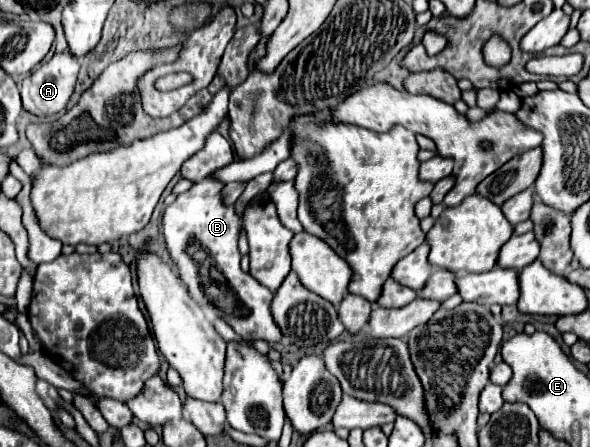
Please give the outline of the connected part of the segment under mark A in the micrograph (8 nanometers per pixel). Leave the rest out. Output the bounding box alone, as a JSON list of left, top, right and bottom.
[20,52,80,116]

